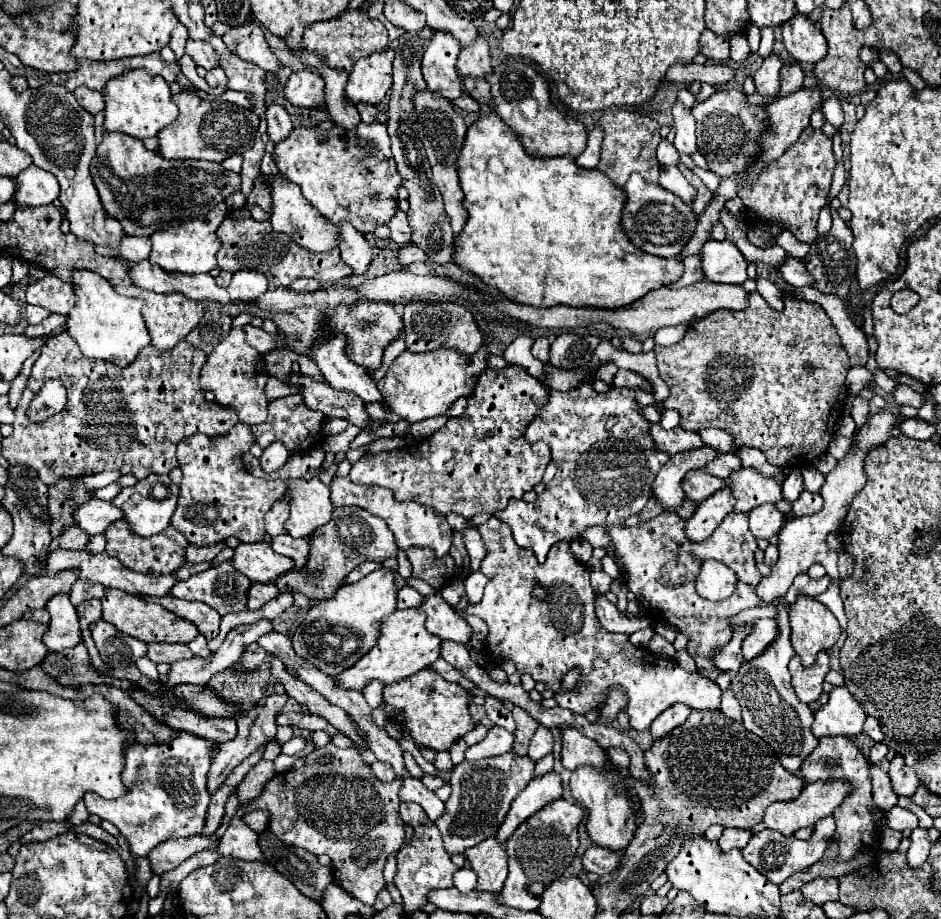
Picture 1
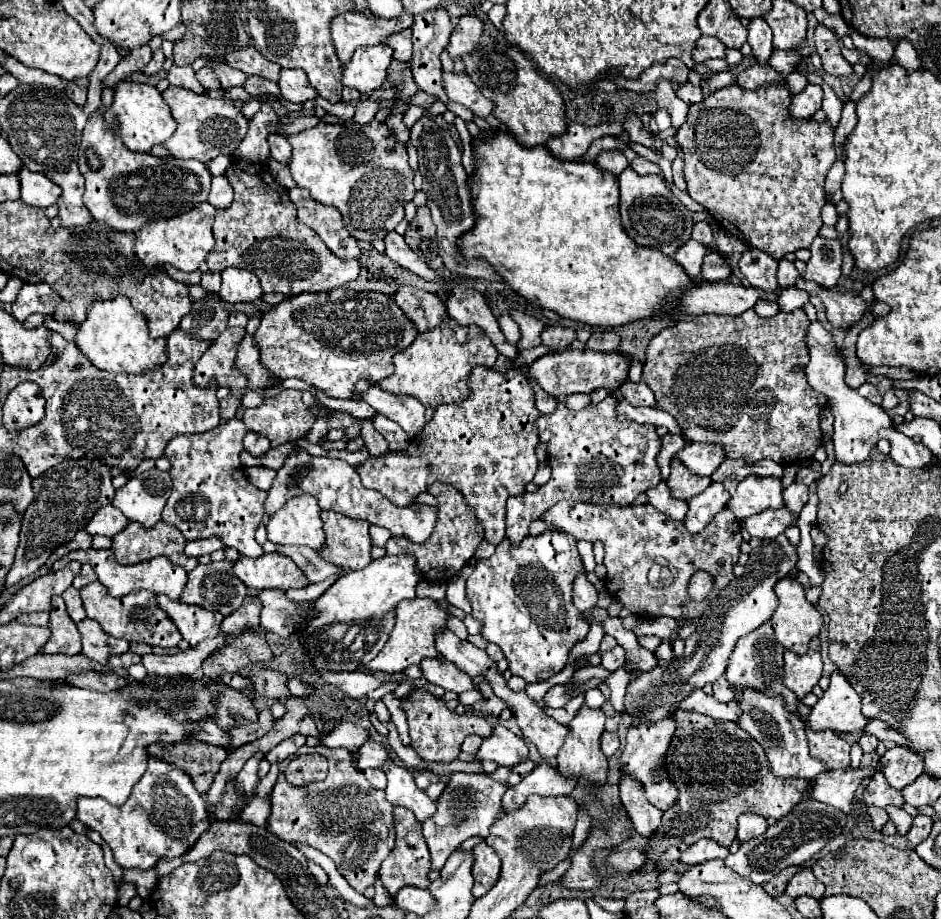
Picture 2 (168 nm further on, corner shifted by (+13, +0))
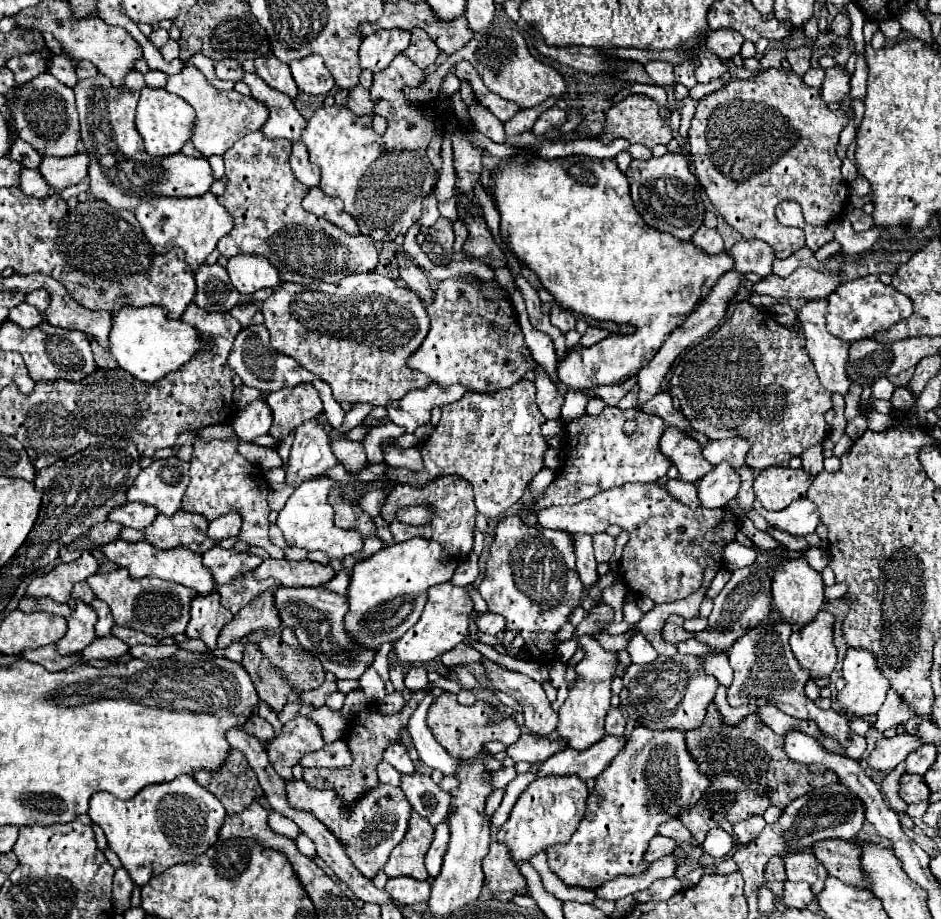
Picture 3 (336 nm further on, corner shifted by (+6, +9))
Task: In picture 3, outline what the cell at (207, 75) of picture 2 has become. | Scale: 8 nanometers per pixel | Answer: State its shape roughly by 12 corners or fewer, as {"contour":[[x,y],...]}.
{"contour":[[221,60],[215,72],[221,80],[239,82],[245,70],[237,60]]}

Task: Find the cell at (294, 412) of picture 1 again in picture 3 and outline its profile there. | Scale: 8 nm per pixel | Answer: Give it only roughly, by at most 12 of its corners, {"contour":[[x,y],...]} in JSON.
{"contour":[[311,382],[267,396],[273,410],[269,434],[287,438],[321,414]]}

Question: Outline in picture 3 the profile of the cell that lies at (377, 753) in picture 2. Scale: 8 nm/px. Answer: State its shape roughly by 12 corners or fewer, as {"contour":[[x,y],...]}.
{"contour":[[393,744],[385,750],[385,762],[401,774],[415,774],[407,748]]}

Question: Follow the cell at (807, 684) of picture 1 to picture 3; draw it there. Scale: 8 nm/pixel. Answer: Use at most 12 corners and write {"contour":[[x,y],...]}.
{"contour":[[835,616],[795,628],[791,648],[811,678],[833,672]]}

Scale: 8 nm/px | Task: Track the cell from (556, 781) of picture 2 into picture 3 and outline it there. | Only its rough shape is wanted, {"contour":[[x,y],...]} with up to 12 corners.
{"contour":[[605,736],[583,752],[565,748],[541,764],[539,776],[597,778],[625,748]]}

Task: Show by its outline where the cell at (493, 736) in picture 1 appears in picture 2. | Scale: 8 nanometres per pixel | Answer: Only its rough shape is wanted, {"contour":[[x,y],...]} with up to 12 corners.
{"contour":[[496,725],[482,739],[474,761],[512,767],[528,759],[528,747]]}

